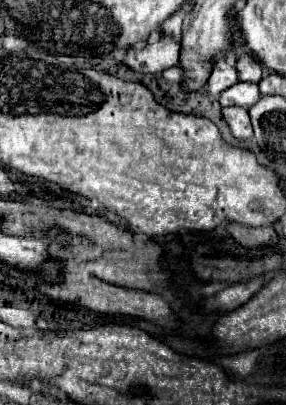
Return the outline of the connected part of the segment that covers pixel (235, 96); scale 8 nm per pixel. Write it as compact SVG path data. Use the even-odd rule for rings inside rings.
M236 82L232 88L220 92L220 106L252 106L260 98L258 86L252 82Z

